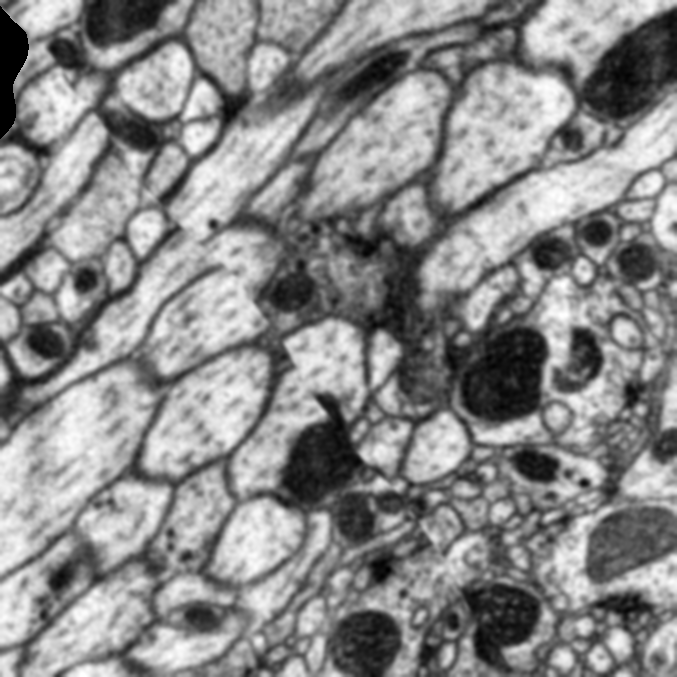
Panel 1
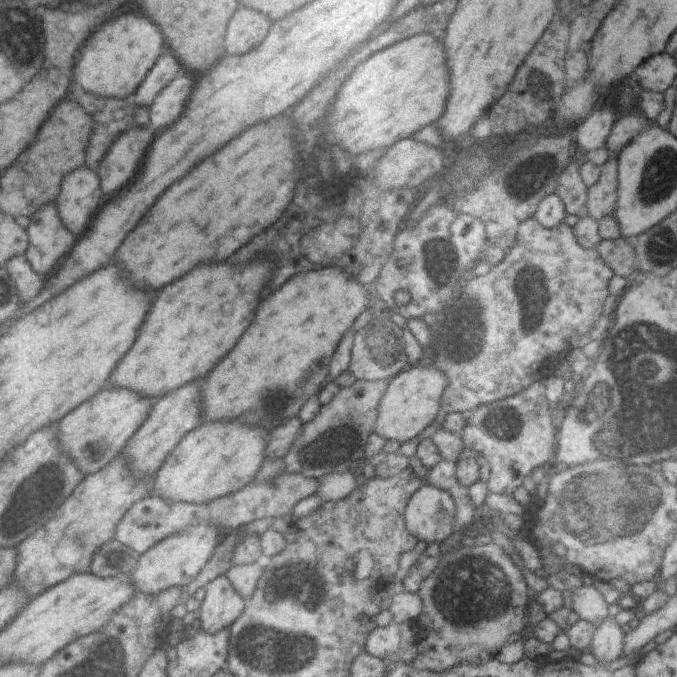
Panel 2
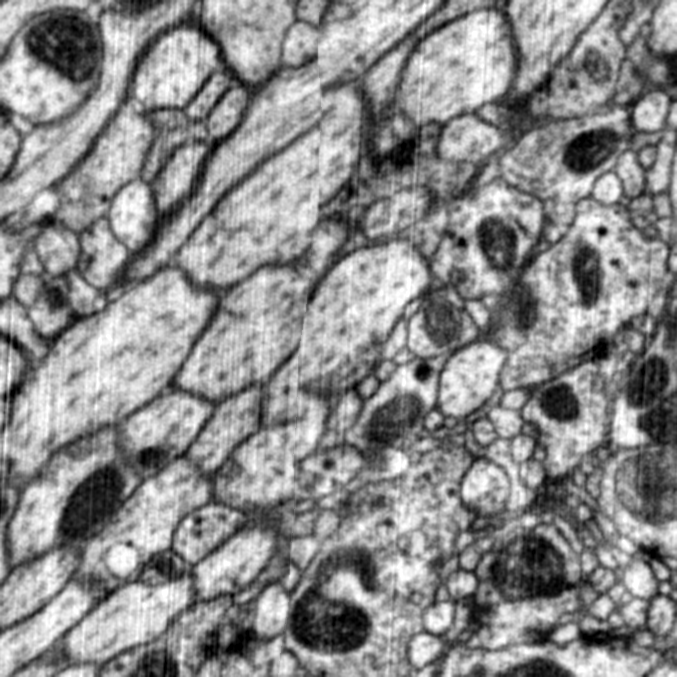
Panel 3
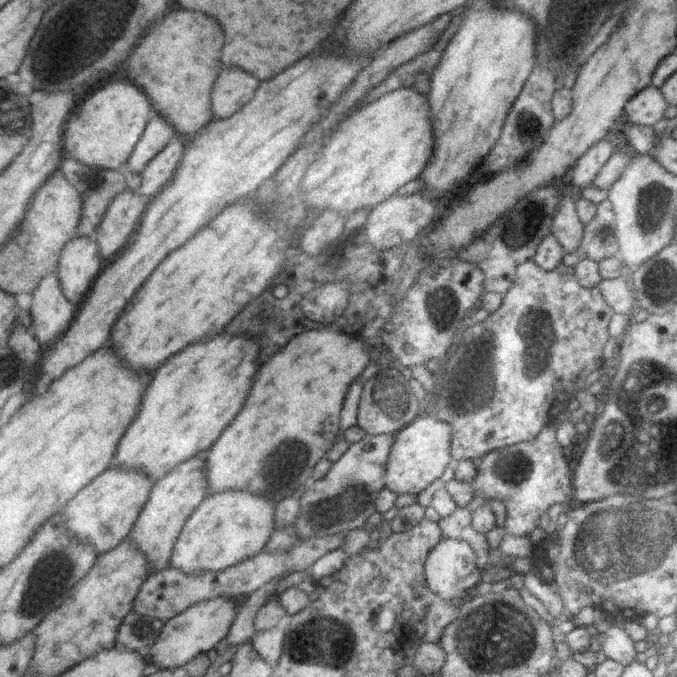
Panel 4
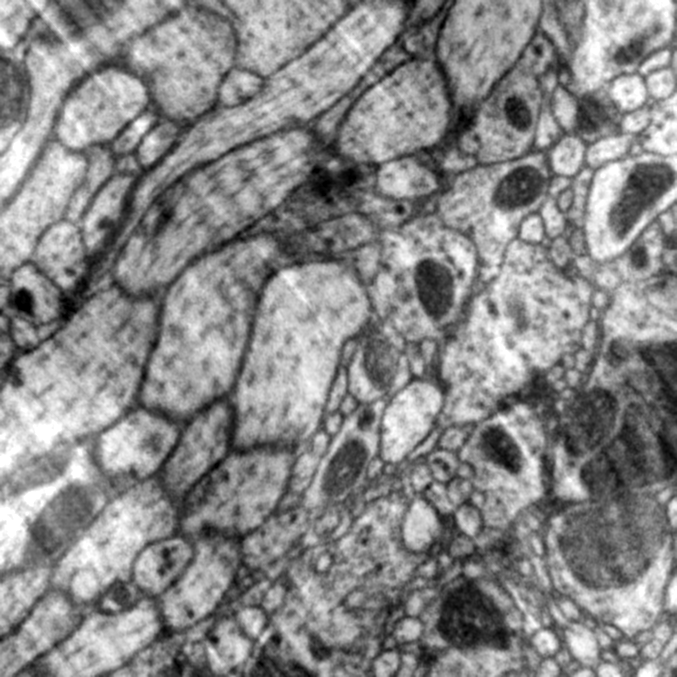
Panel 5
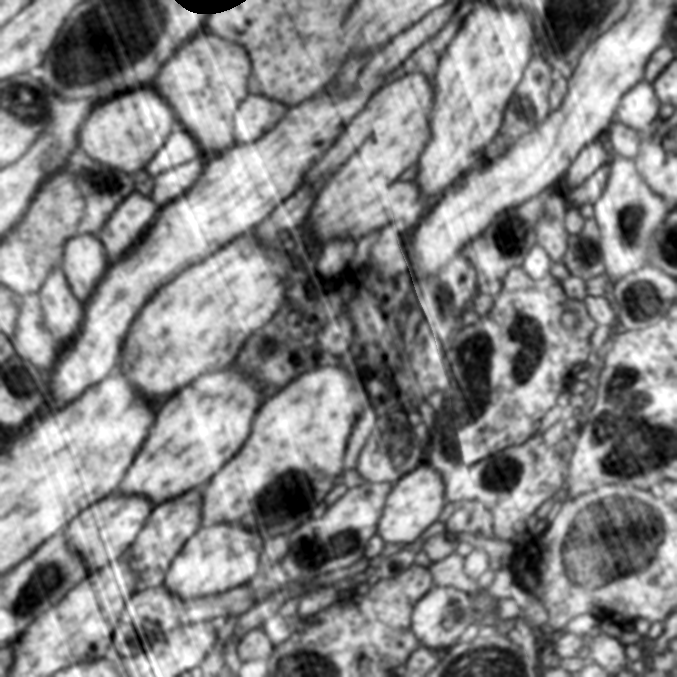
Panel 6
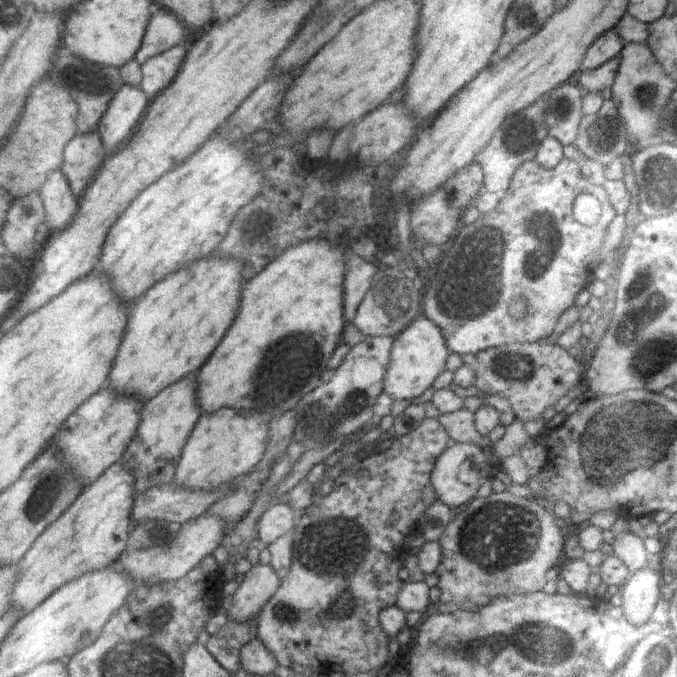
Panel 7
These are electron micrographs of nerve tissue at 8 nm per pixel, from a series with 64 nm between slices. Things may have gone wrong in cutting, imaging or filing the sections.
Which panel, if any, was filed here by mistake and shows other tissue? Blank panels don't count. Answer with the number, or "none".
none

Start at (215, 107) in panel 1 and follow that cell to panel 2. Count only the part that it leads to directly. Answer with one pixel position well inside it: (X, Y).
(166, 70)

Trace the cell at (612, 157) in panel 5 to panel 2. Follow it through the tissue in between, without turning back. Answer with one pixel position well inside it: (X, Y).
(627, 128)

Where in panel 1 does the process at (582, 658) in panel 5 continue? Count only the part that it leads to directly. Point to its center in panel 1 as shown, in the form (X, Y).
(621, 642)

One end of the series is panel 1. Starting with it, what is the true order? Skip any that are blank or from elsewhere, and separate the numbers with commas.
1, 7, 6, 4, 2, 3, 5

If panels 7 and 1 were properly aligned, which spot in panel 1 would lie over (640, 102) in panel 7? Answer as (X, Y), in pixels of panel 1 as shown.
(675, 237)

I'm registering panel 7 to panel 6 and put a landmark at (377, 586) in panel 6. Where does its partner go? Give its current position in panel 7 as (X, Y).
(394, 442)

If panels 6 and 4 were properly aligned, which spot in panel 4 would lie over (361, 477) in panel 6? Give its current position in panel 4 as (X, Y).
(360, 432)

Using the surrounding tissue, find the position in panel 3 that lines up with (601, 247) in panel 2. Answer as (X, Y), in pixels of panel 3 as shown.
(658, 226)

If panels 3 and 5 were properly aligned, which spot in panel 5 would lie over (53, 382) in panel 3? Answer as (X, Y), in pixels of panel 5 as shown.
(11, 411)

